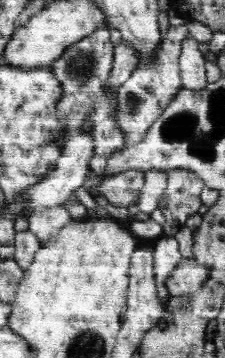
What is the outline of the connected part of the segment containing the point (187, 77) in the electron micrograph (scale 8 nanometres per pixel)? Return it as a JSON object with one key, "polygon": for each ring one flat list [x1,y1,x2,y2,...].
{"polygon":[[187,32,180,39,180,46,182,47,179,64,183,88,201,89,207,83,206,69,204,68,207,59,200,51,200,43,192,33]]}

